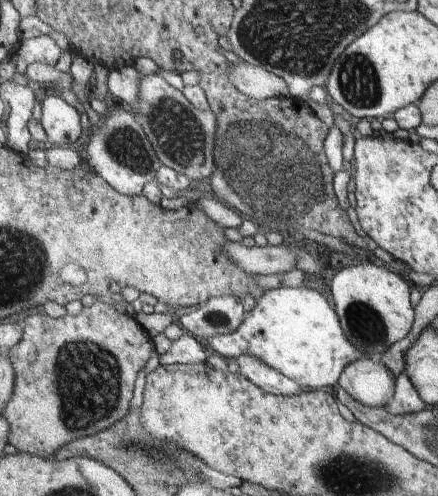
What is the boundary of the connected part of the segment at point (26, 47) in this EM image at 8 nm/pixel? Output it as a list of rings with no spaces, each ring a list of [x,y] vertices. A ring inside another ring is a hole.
[[[41,34],[41,36],[35,36],[35,38],[20,40],[16,54],[26,64],[40,62],[55,66],[61,58],[61,52],[63,51],[51,36]]]

